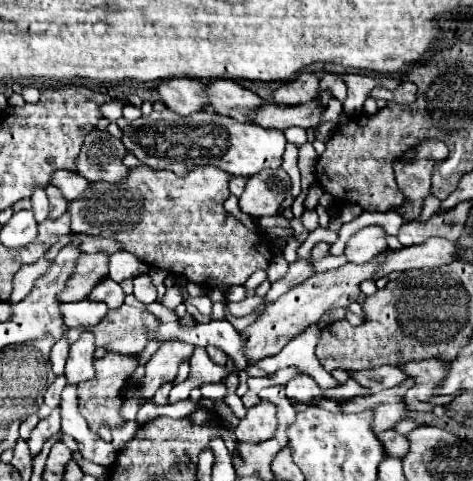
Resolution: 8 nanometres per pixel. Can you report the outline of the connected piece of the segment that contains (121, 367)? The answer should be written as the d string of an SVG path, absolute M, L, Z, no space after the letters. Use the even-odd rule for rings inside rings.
M108 352L104 358L94 361L96 371L92 380L78 384L78 406L80 414L86 418L88 428L96 434L100 426L106 422L110 430L122 426L126 420L120 416L122 408L122 388L124 384L132 378L132 372L138 368L138 356L136 354L118 354L118 352Z

